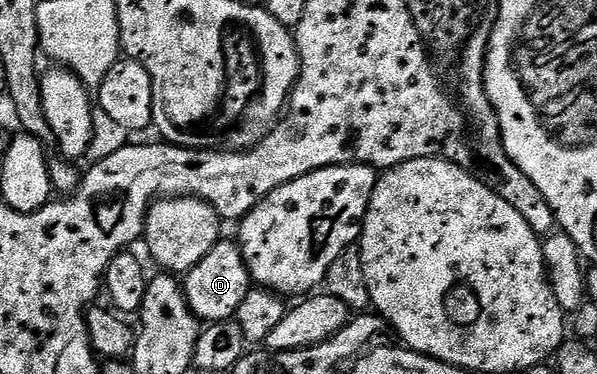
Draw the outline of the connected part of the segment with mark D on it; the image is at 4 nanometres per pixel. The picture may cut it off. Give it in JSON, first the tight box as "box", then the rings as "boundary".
{"box":[182,239,254,323],"boundary":[[[222,239],[213,247],[210,255],[202,259],[202,263],[195,265],[189,273],[183,274],[182,284],[192,314],[201,322],[211,323],[233,320],[238,307],[242,307],[242,299],[246,299],[254,282],[248,274],[248,264],[244,261],[239,244],[235,240]]]}

